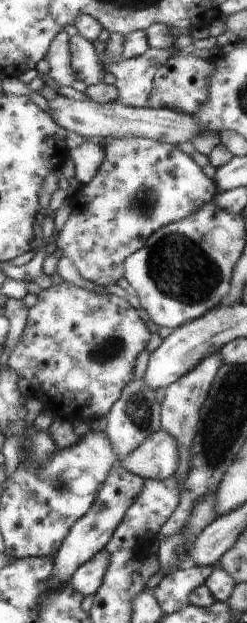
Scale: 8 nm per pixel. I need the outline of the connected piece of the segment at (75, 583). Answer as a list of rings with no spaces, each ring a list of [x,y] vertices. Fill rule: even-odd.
[[[101,551],[74,571],[69,584],[84,598],[94,595],[102,586],[102,578],[104,578],[106,568],[108,568],[108,556]]]

